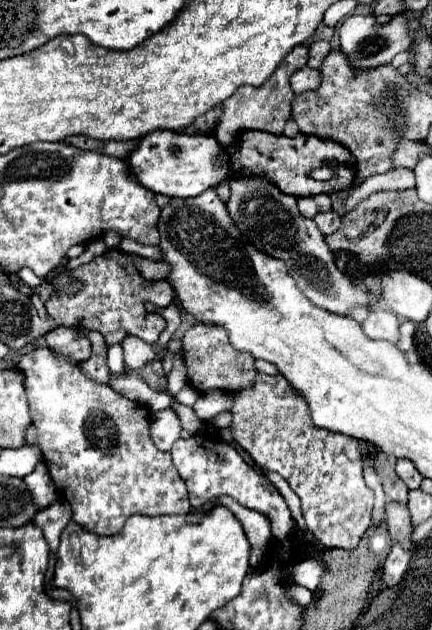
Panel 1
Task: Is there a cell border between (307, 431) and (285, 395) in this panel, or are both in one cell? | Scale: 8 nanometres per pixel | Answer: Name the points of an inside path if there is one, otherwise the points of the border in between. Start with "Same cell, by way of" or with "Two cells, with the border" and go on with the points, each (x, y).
Same cell, by way of (301, 409)

